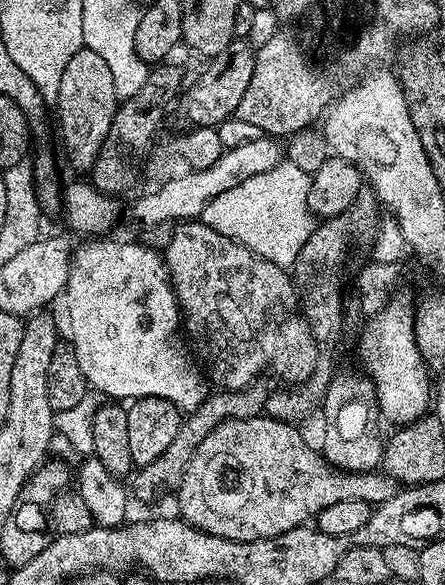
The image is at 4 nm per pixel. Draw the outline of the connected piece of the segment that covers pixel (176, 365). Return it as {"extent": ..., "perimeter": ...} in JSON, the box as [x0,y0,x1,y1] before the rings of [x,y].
{"extent":[68,240,210,412],"perimeter":[[[88,240],[85,246],[77,245],[72,265],[68,267],[68,330],[72,333],[70,345],[74,356],[78,356],[82,376],[86,376],[93,391],[109,394],[112,400],[158,397],[172,402],[181,412],[196,410],[208,397],[210,386],[201,367],[190,357],[189,347],[182,337],[182,315],[161,251],[143,246],[136,240],[102,241],[106,240]]]}

